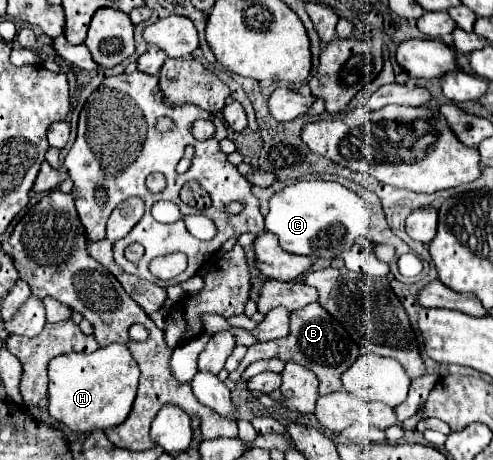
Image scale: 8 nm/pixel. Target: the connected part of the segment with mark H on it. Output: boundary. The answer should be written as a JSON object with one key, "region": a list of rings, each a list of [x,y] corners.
{"region":[[[110,344],[106,348],[100,348],[92,354],[62,354],[56,356],[48,366],[50,386],[48,386],[48,412],[50,418],[64,424],[72,432],[78,434],[90,434],[94,430],[108,430],[114,426],[120,426],[132,408],[136,386],[140,378],[140,368],[136,360],[130,354],[130,348],[124,344]]]}

